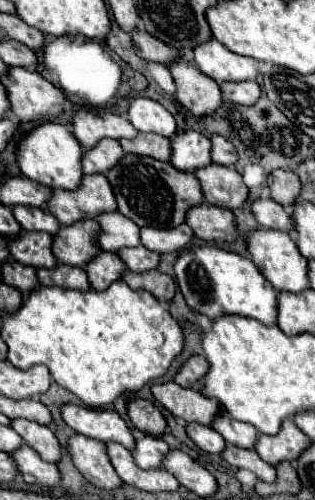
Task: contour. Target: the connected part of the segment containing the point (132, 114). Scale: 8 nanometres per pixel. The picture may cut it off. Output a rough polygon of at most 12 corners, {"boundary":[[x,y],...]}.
{"boundary":[[136,98],[128,118],[138,132],[178,134],[174,116],[156,100]]}

